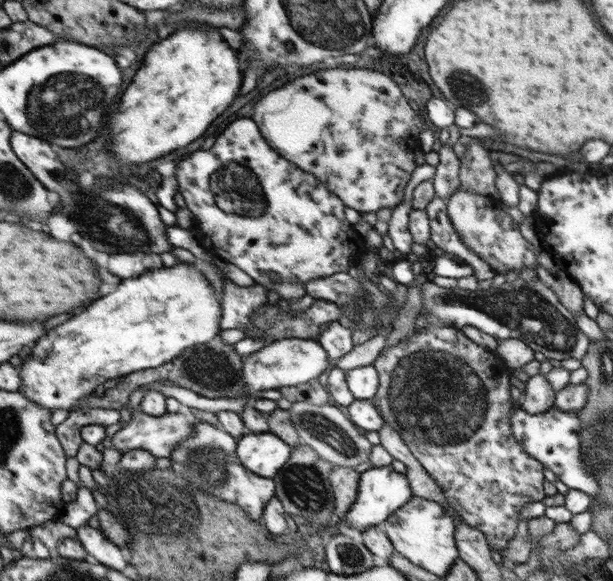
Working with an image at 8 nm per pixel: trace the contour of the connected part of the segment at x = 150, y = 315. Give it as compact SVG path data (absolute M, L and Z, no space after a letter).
M177 262L174 266L170 268L161 267L160 269L152 269L145 271L138 277L130 279L120 279L120 283L116 285L114 293L108 293L104 297L100 297L94 305L88 305L82 313L74 315L72 319L68 319L64 325L58 325L54 327L48 337L42 337L42 341L36 343L34 347L34 353L30 359L24 361L24 365L20 367L22 385L20 391L34 403L41 405L42 407L47 407L51 411L55 409L63 409L67 412L79 399L83 399L87 395L90 395L100 383L104 383L107 379L114 379L115 377L121 377L129 375L134 371L141 371L145 369L158 368L162 364L168 364L170 360L173 360L176 356L179 356L186 348L194 348L197 345L205 344L218 335L219 321L221 318L221 309L219 302L220 294L216 293L208 283L208 280L204 278L200 271L194 268L193 265L188 265L182 262Z

